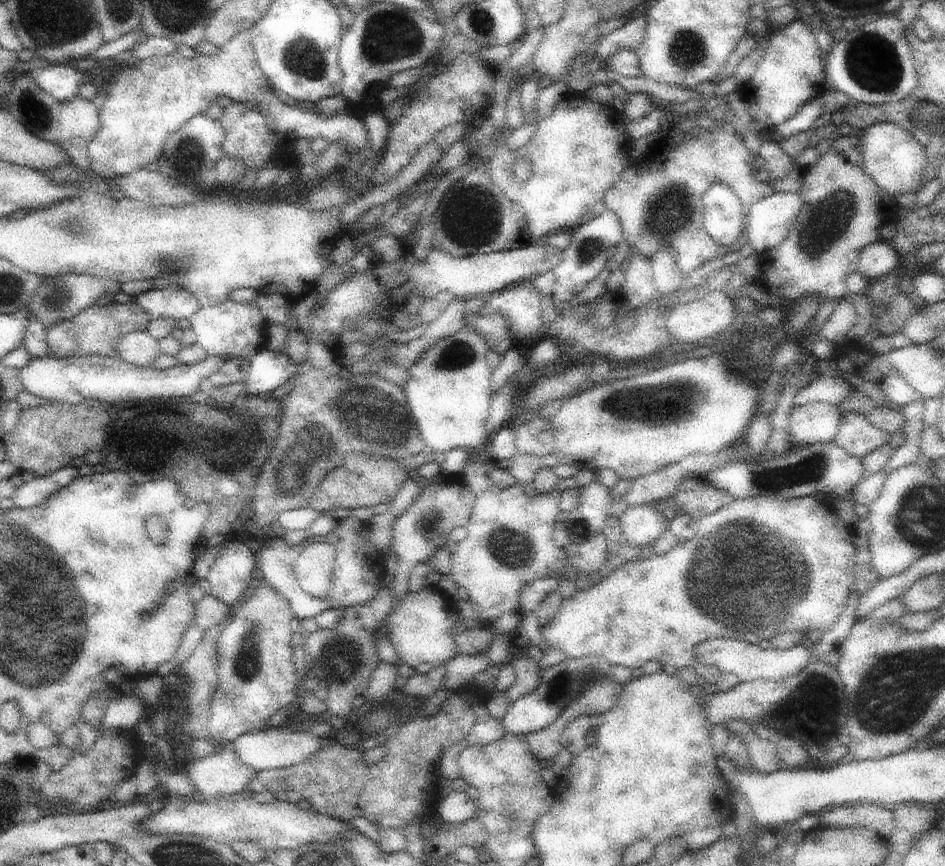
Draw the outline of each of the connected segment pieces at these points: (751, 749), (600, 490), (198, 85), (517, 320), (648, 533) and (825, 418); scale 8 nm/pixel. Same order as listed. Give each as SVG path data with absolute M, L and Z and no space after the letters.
M731 720L725 724L729 734L737 734L743 738L747 752L749 752L749 760L751 760L751 768L761 772L761 774L769 774L773 770L779 770L779 750L777 750L777 742L775 740L761 740L753 734L753 730L747 724L741 724L737 720Z
M595 478L585 488L581 488L581 504L573 512L561 516L567 536L573 542L571 546L591 542L591 538L599 534L605 518L611 516L611 504L611 492L603 488Z
M241 30L221 48L217 48L215 54L197 54L193 58L185 58L179 52L173 52L145 58L133 68L117 68L105 96L107 98L99 108L101 128L87 148L91 170L105 178L141 172L147 164L155 164L167 138L181 130L181 126L193 116L211 108L217 96L223 96L231 102L237 100L247 104L247 108L267 114L271 120L275 120L277 132L287 132L293 138L313 140L321 136L329 144L341 142L345 146L343 154L357 154L361 148L365 148L365 144L369 144L369 134L361 116L319 116L315 112L301 112L281 104L255 62L251 30Z
M529 278L525 282L513 284L507 290L493 292L483 300L483 306L479 310L479 316L507 316L509 332L513 334L513 346L517 348L523 340L535 338L535 334L541 334L541 340L551 338L555 332L553 326L543 324L541 316L541 294L535 288L535 278Z
M653 504L627 506L621 514L617 514L617 522L623 538L641 550L643 546L655 546L665 528L669 528L667 520Z
M809 402L795 406L789 414L789 432L799 446L833 442L843 412L827 402Z

